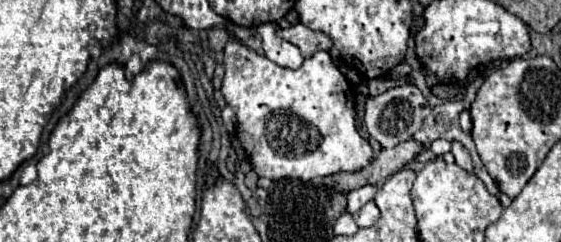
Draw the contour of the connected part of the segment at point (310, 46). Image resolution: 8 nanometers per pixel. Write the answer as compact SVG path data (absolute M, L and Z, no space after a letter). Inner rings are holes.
M295 23L289 29L283 29L277 25L277 35L283 37L285 41L297 45L305 57L311 57L319 49L329 51L333 47L333 43L329 41L329 37L325 37L325 33L313 31L313 29L305 27L303 23Z

